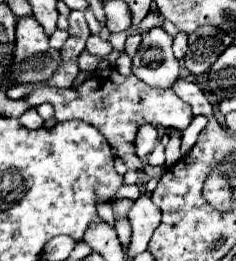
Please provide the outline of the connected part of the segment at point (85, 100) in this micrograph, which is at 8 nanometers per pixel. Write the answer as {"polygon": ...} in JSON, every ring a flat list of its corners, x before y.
{"polygon":[[105,67,95,71,85,83,81,83,77,89,55,89,55,87,37,87,33,93,25,97,27,103,33,107,41,103,51,103,55,107,55,119,57,121,83,121,93,127,97,127,101,133,105,133,113,155,119,157,129,171,143,171,151,177,160,177,167,170,165,165,151,166,141,163,141,159,135,157,135,137,139,127,145,123,155,127,171,127,177,131,183,131,191,123,191,109,185,105,171,89,159,89,149,87,143,81,139,81,135,75,123,77,115,67]]}

